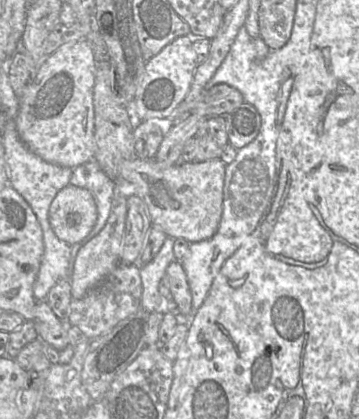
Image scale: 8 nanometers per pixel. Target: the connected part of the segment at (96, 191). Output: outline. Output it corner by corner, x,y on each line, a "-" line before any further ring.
91,160
74,168
70,185
85,188
93,194
97,206
97,221
86,238
81,242
71,245
71,257
67,271
67,277
69,279
73,273
74,262
79,249
96,236
107,222
116,181
103,171
95,160

